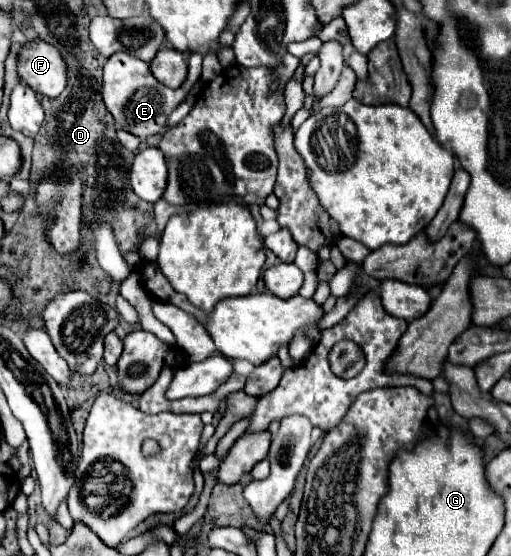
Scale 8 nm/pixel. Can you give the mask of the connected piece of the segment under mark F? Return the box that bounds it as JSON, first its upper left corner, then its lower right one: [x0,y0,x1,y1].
[19,40,67,98]

